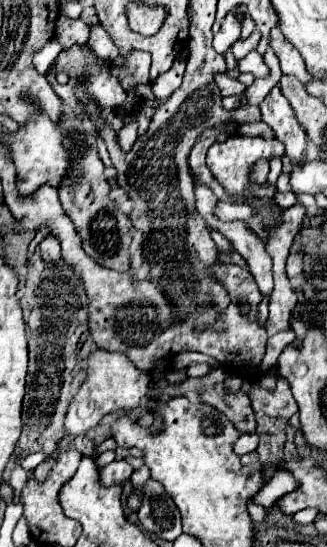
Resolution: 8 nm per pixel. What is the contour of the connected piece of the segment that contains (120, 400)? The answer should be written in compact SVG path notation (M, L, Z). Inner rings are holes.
M96 350L94 354L90 354L90 360L88 360L88 376L86 376L82 388L78 390L76 398L72 400L72 406L66 412L66 422L64 422L66 434L68 436L86 434L94 426L98 426L102 416L106 416L114 410L138 408L142 404L144 396L148 394L150 380L152 380L150 374L136 370L136 366L132 366L132 362L124 354Z

